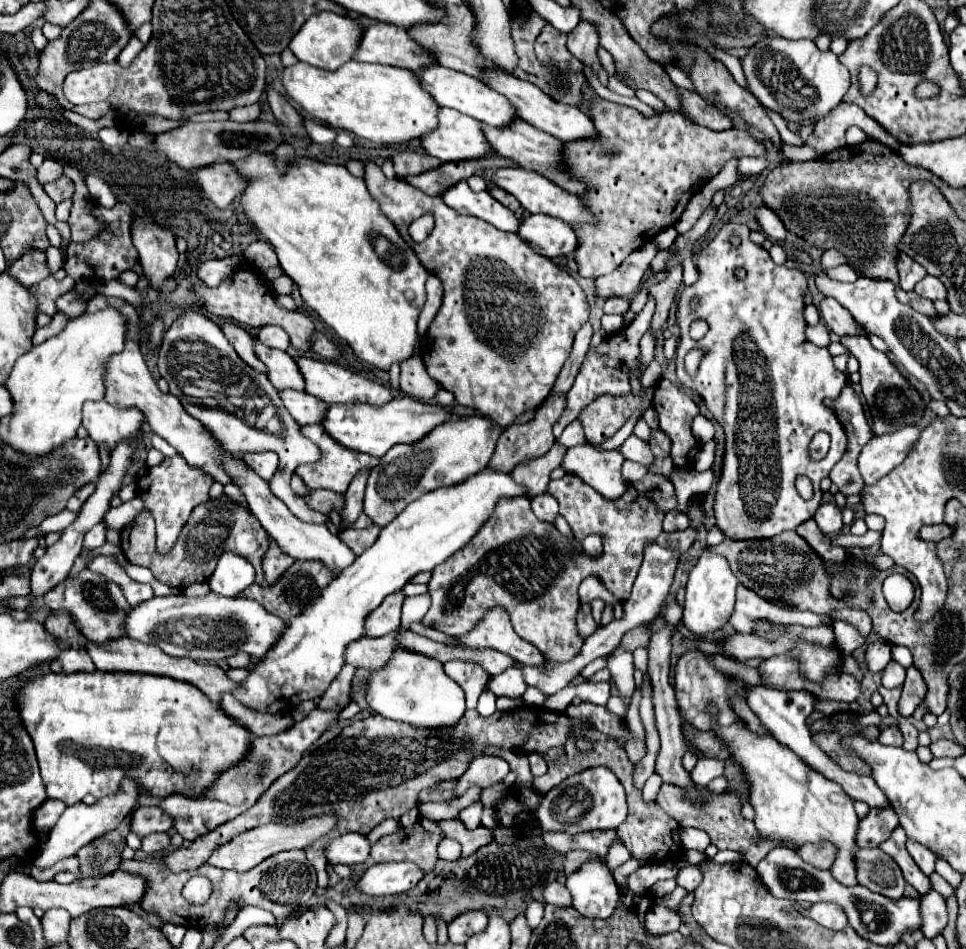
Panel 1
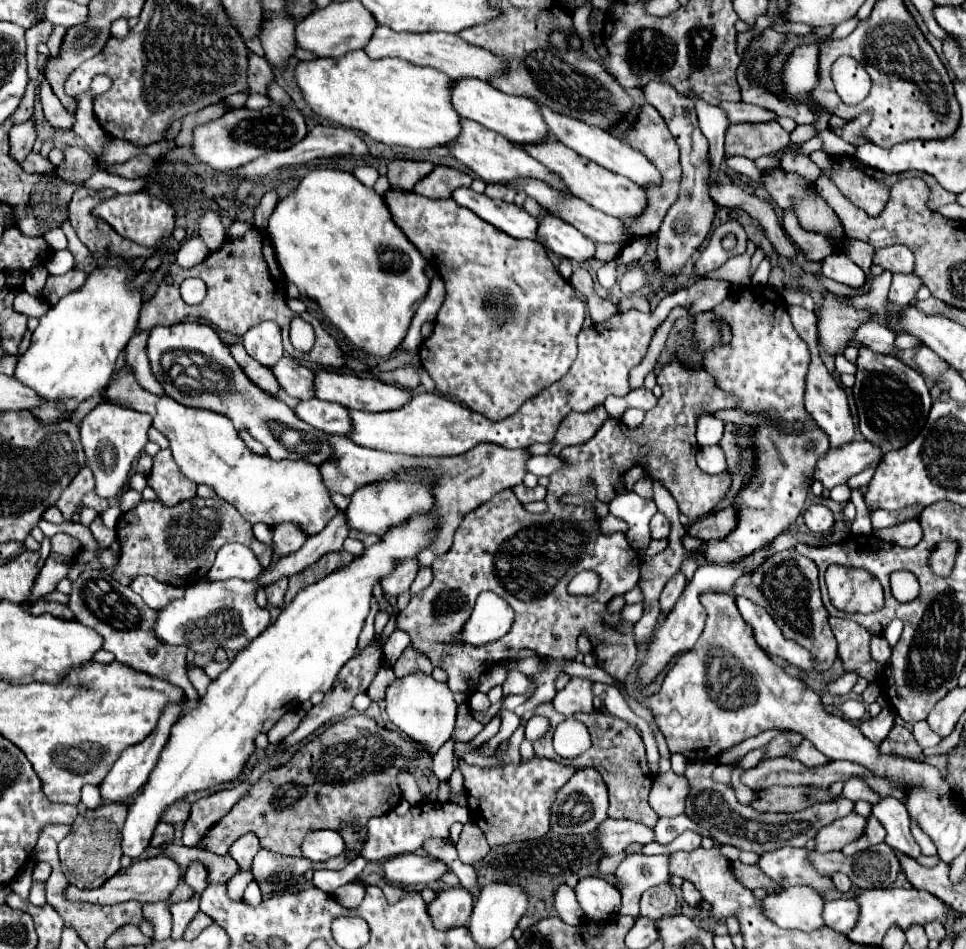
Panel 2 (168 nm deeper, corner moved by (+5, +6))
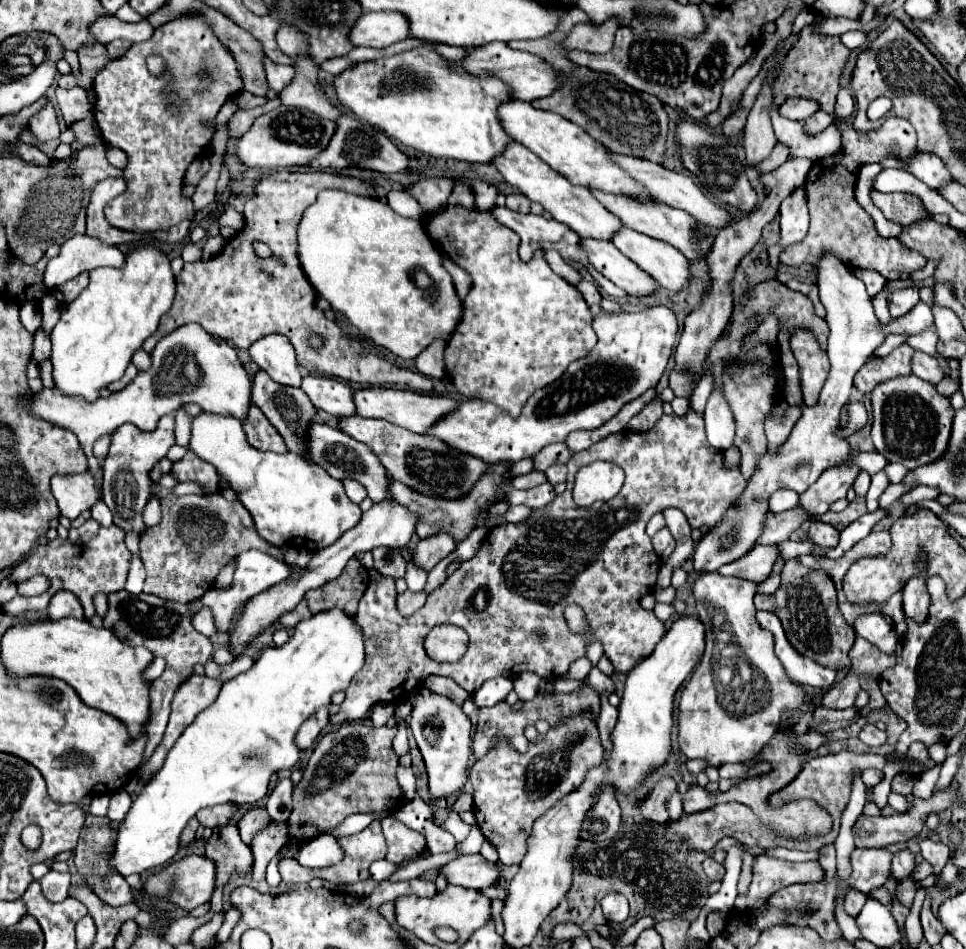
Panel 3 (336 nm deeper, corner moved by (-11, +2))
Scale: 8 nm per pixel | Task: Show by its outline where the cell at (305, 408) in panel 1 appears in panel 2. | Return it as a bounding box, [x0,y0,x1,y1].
[296,399,352,437]

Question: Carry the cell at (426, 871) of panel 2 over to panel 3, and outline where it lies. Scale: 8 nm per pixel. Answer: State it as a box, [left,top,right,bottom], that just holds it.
[440,853,500,889]

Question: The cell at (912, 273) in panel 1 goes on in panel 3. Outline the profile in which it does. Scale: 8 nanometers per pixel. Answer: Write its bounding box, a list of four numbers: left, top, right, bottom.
[780,117,926,279]

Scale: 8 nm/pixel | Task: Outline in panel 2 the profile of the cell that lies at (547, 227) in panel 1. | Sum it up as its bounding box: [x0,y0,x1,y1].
[538,215,594,261]

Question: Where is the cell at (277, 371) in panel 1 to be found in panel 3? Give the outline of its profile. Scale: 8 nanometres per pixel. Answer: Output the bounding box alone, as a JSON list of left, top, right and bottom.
[300,375,356,417]

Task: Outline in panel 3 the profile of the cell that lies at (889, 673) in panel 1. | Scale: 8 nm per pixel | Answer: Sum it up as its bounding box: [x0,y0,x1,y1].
[854,615,898,655]

